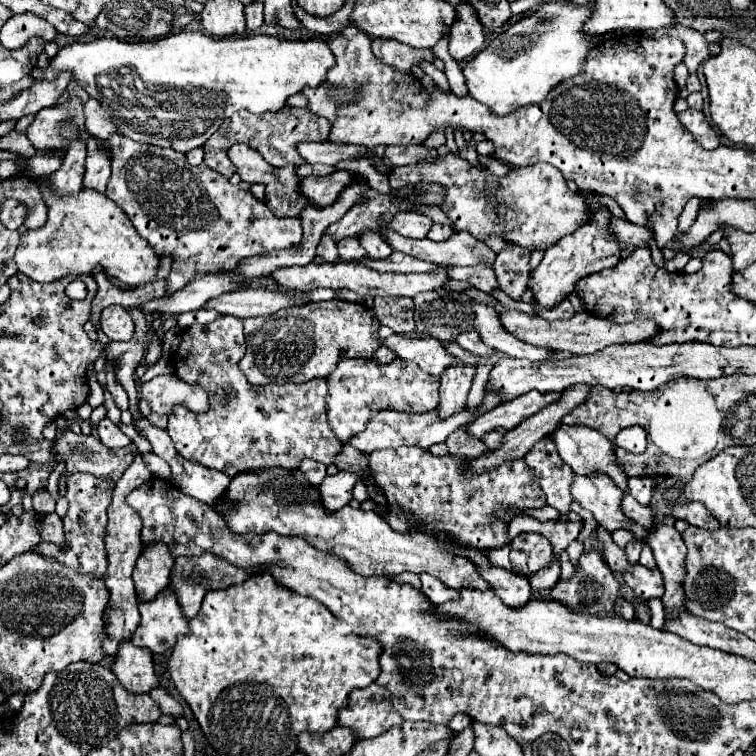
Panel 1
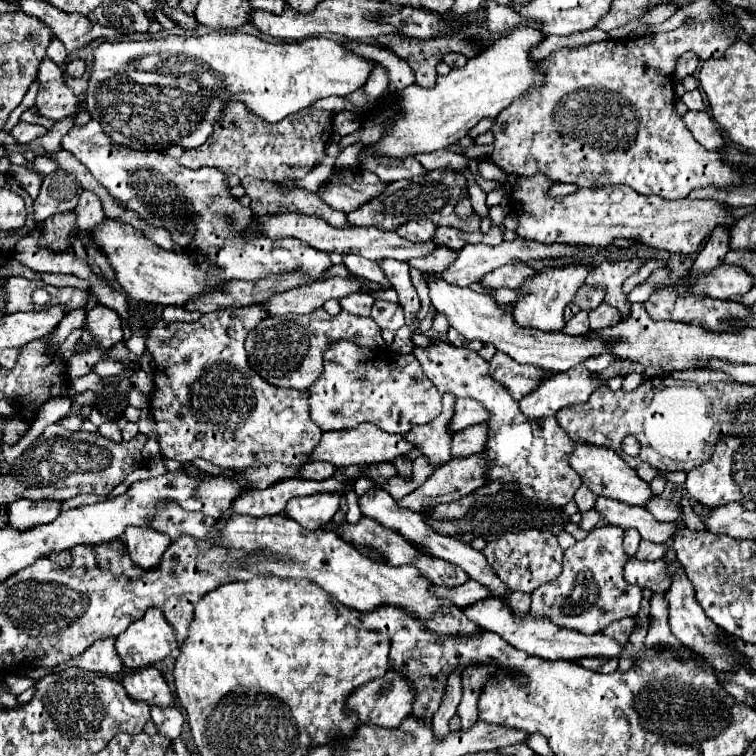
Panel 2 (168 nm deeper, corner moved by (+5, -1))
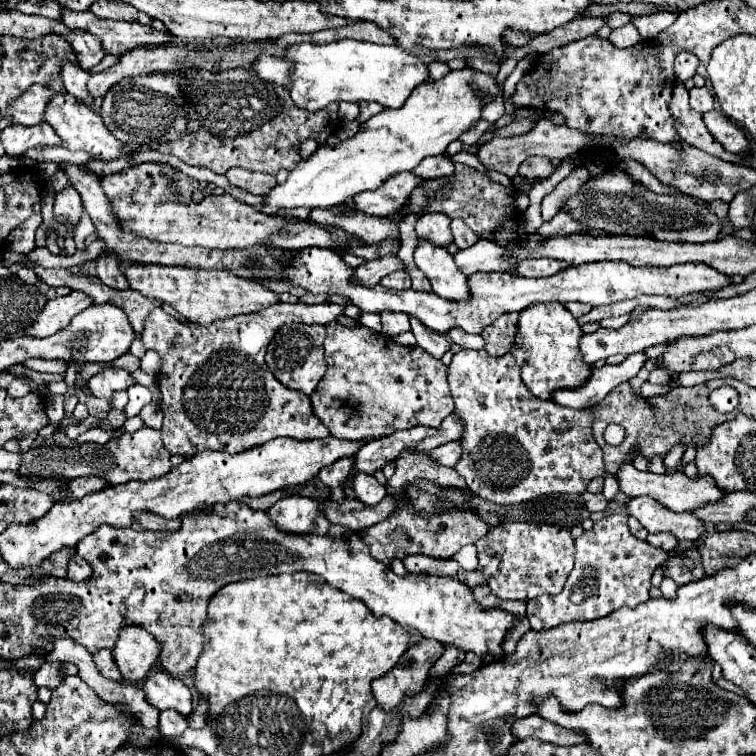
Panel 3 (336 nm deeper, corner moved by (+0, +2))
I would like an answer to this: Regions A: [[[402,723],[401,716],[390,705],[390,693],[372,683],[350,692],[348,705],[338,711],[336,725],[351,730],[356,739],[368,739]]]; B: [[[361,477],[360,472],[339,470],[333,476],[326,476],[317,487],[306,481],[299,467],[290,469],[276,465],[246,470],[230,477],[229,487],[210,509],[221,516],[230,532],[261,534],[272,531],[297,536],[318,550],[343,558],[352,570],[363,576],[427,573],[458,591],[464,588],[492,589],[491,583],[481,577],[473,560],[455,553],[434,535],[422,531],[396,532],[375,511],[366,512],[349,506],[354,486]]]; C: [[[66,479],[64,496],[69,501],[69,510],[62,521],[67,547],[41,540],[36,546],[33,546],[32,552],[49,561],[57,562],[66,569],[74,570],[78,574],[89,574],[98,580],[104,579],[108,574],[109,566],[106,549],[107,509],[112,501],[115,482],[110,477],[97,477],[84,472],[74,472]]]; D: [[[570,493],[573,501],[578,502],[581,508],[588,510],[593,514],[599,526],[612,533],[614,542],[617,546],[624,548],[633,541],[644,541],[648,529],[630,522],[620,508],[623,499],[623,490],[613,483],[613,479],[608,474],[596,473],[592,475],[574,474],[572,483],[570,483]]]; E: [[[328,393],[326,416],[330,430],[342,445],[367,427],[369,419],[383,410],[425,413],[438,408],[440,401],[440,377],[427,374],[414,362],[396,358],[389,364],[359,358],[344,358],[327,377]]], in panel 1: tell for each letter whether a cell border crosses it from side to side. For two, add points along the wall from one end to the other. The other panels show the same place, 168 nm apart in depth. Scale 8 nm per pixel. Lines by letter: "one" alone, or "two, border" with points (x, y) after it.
A: one
B: two, border (318, 487), (320, 501), (329, 510), (336, 510), (346, 504), (348, 505)
C: one
D: two, border (612, 533), (616, 529), (624, 527), (630, 529), (638, 540)
E: one

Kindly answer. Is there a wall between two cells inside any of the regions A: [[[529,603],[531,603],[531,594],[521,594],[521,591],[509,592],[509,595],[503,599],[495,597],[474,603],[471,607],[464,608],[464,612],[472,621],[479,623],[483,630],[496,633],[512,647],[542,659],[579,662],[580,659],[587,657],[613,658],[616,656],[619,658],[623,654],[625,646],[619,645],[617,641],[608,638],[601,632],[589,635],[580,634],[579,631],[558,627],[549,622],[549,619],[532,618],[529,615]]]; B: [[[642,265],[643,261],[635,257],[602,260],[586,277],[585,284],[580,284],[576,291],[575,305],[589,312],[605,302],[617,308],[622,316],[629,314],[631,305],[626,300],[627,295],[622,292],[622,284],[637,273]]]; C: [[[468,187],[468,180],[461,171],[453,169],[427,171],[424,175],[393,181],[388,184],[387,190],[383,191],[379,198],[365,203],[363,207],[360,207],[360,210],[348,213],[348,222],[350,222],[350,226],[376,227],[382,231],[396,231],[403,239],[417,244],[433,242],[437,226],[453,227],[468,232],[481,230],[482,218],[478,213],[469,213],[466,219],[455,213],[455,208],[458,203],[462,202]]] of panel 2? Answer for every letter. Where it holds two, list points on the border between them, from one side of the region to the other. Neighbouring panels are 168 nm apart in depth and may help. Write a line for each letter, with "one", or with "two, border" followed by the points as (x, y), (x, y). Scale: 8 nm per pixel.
A: two, border (502, 600), (514, 614), (521, 617), (528, 615)
B: two, border (585, 284), (600, 286), (604, 290), (605, 301)
C: two, border (436, 226), (430, 220), (417, 219), (408, 220), (394, 230)

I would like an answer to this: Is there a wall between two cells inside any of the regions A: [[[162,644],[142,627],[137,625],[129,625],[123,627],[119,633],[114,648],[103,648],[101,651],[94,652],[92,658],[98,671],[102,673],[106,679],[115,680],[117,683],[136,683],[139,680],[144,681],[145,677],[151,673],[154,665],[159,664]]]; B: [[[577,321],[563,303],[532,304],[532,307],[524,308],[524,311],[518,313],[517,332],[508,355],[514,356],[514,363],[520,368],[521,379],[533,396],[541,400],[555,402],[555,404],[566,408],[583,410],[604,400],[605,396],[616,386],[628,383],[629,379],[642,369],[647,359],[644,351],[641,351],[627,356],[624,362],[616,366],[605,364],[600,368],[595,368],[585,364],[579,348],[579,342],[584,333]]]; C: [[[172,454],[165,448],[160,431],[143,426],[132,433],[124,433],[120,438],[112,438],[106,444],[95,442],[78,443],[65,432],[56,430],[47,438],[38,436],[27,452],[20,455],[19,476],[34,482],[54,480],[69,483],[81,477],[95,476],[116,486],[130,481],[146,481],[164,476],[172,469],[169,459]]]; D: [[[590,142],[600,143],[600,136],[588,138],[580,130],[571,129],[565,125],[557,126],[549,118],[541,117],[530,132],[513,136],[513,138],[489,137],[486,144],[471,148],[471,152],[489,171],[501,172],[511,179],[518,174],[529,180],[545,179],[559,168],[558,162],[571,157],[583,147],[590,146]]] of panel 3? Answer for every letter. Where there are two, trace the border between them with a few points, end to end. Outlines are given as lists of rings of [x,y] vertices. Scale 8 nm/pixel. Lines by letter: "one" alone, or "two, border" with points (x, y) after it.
A: two, border (112, 649), (113, 659), (124, 680)
B: two, border (591, 366), (588, 375), (579, 386), (557, 388), (551, 394), (550, 400)
C: one
D: two, border (557, 163), (548, 156), (536, 154), (526, 158), (520, 164), (518, 173)

